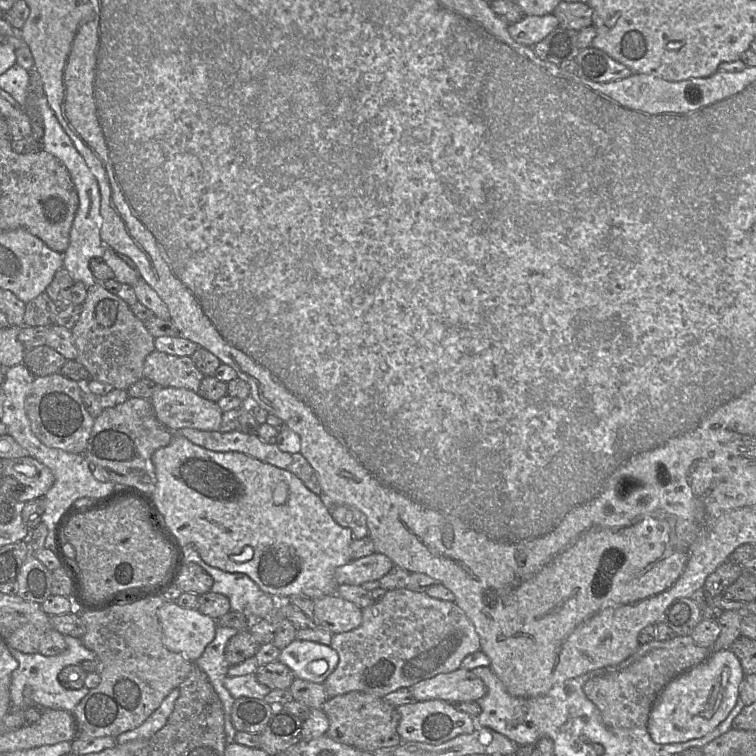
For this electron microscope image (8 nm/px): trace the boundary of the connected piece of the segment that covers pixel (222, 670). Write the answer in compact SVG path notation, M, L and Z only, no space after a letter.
M217 626L214 639L206 646L202 655L194 662L208 676L218 694L224 709L225 732L227 745L234 742L237 730L231 720L231 710L236 699L224 687L223 681L228 672L229 664L225 659L225 648L231 637L239 630Z

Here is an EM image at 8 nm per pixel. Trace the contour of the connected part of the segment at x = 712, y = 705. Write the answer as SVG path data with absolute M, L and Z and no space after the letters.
M730 650L713 651L710 656L671 680L651 708L647 730L657 744L686 742L713 731L732 711L739 698L744 673Z

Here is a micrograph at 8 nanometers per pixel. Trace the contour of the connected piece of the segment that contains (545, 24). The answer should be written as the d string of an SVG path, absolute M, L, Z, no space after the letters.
M552 13L544 16L524 16L521 21L509 25L509 34L517 43L533 47L558 27L559 21Z

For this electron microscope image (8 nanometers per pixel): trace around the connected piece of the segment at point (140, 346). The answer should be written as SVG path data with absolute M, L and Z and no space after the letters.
M97 281L88 287L80 318L71 331L78 352L76 361L88 370L91 379L127 390L144 377L144 362L155 350L155 338L129 304L108 291L102 283Z

